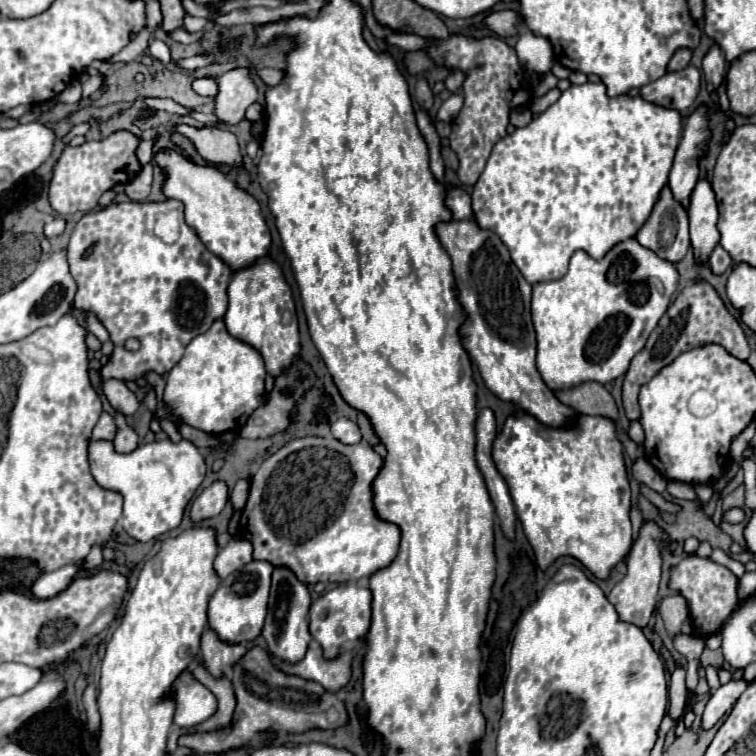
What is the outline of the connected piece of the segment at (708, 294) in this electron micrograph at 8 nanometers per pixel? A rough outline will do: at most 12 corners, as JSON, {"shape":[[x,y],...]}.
{"shape":[[708,282],[686,286],[626,372],[636,398],[674,358],[720,344],[746,362],[746,336]]}

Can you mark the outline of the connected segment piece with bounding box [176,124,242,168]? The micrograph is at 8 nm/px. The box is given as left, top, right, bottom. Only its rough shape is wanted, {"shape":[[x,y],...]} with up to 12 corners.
{"shape":[[186,124],[176,130],[194,142],[208,164],[242,168],[232,132]]}

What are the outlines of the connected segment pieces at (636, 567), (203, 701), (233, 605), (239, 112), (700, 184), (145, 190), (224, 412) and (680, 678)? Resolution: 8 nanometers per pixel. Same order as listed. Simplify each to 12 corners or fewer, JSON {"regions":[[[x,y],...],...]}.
{"regions":[[[642,524],[626,576],[608,594],[622,622],[646,628],[666,534]],[[184,670],[164,698],[174,724],[192,728],[218,710],[216,696]],[[252,560],[208,600],[226,644],[262,634],[270,562]],[[226,72],[218,80],[214,114],[234,126],[258,98],[250,72]],[[698,178],[688,204],[690,242],[706,262],[720,242],[718,208],[706,178]],[[146,162],[142,172],[124,186],[132,202],[148,198],[154,164]],[[224,322],[166,374],[164,408],[208,434],[262,404],[262,356]],[[682,668],[670,676],[668,716],[682,720],[686,706],[686,672]]]}

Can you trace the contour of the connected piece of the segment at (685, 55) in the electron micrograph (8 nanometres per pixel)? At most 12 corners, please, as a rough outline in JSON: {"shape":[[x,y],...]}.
{"shape":[[676,50],[668,70],[682,70],[690,64],[692,50]]}

